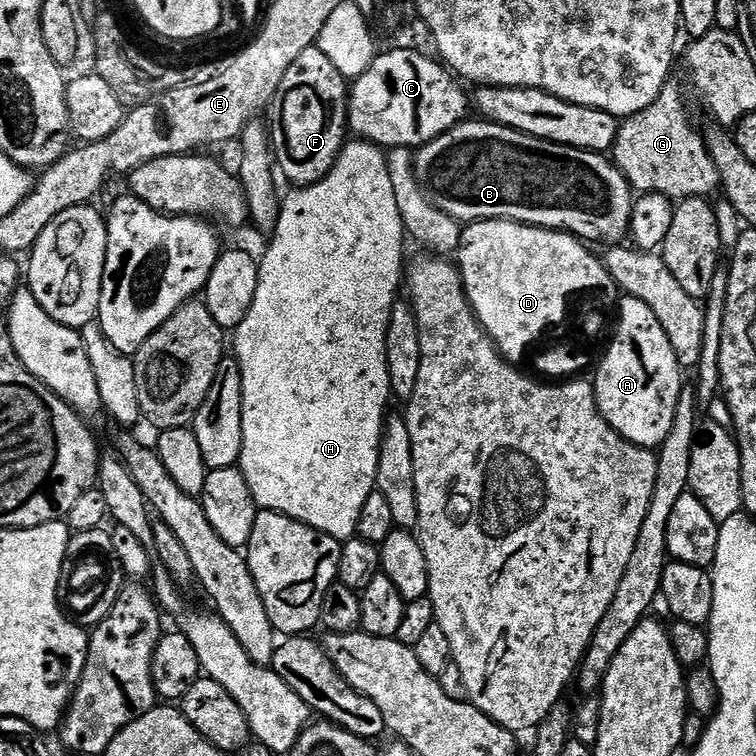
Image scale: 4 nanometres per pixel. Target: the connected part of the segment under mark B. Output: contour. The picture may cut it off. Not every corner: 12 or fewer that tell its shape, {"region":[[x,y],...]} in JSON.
{"region":[[465,118],[414,156],[461,222],[616,246],[634,189],[607,155]]}

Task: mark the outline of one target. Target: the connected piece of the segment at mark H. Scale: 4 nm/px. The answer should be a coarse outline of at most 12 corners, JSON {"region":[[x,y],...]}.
{"region":[[349,139],[281,199],[234,329],[257,509],[376,487],[406,233]]}

